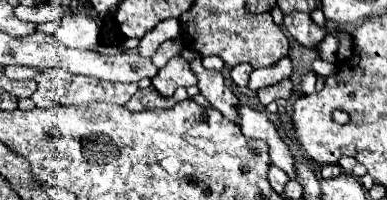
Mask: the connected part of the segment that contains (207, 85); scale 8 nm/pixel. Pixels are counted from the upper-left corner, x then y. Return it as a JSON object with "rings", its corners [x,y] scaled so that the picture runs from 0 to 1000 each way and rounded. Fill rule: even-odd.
{"rings":[[[504,295],[494,315],[494,355],[509,375],[514,415],[514,455],[519,475],[561,545],[571,555],[581,585],[592,585],[592,605],[612,615],[612,565],[618,565],[618,495],[597,465],[597,445],[587,445],[576,375],[566,355],[535,355],[514,295]]]}

